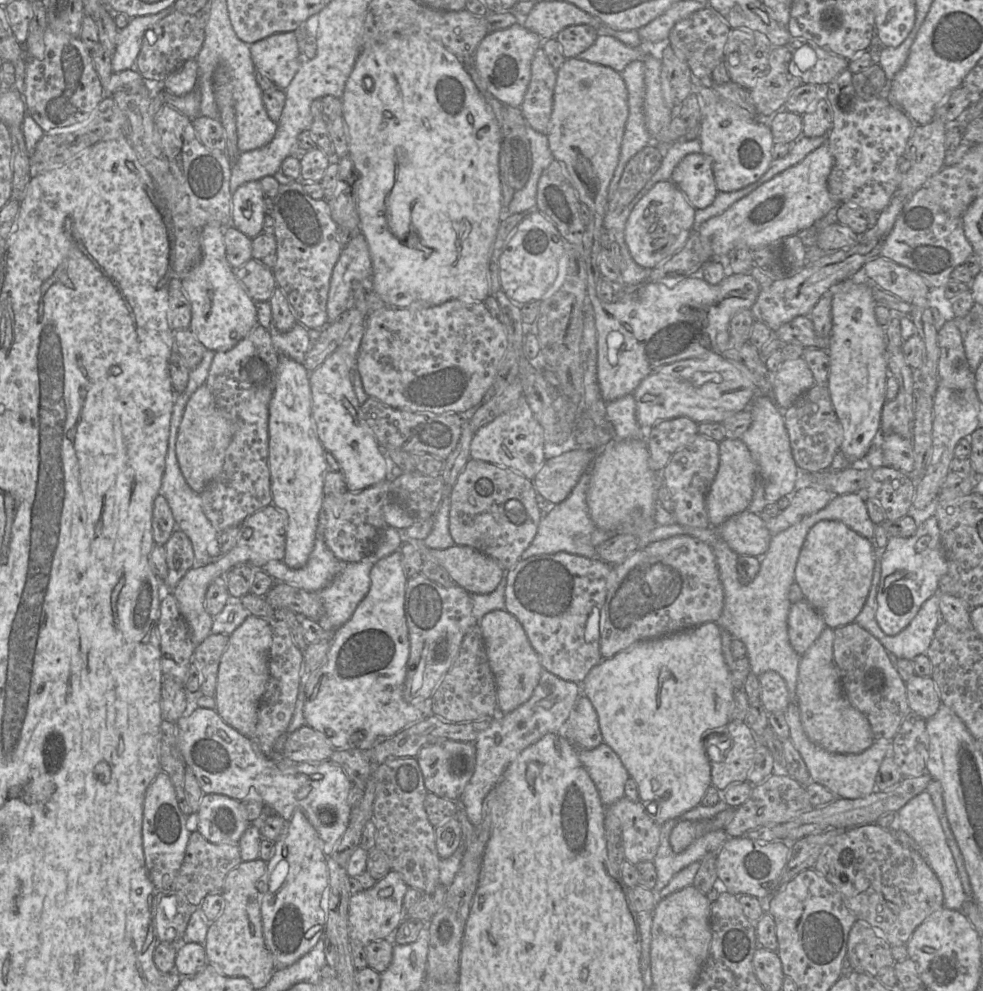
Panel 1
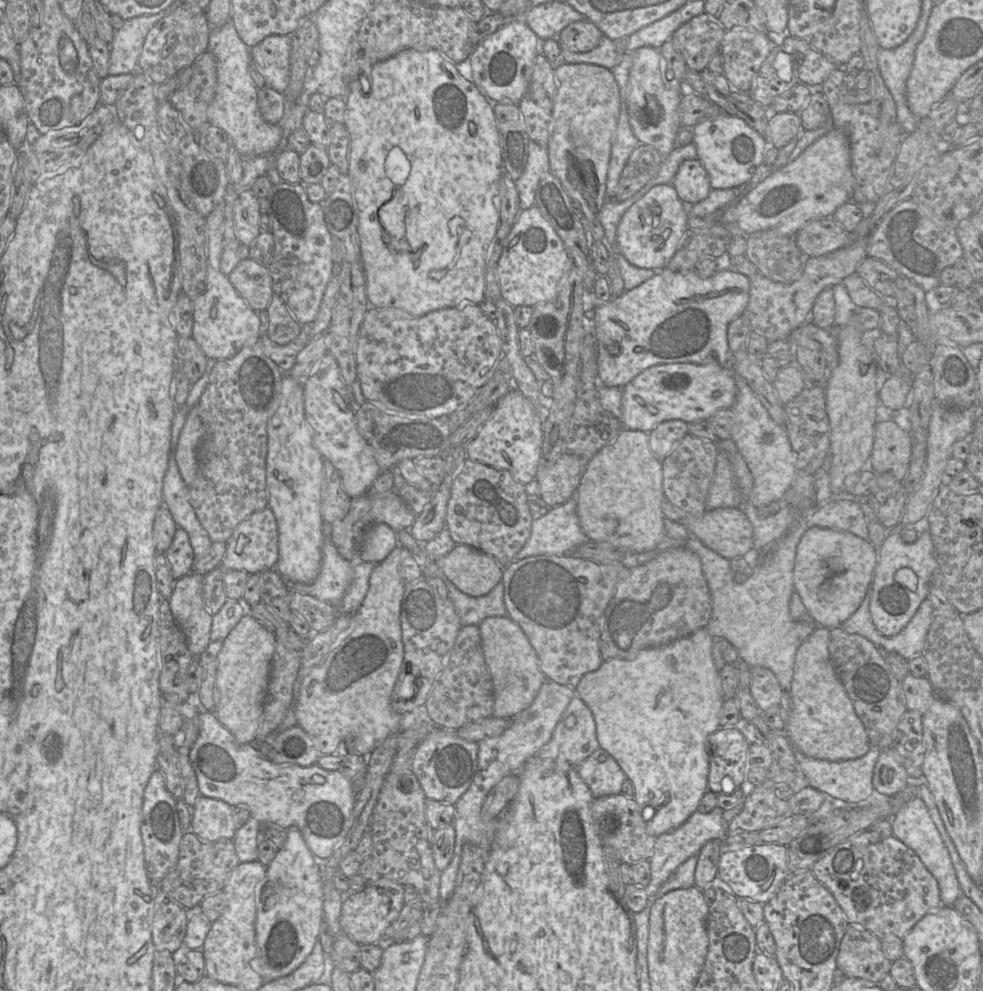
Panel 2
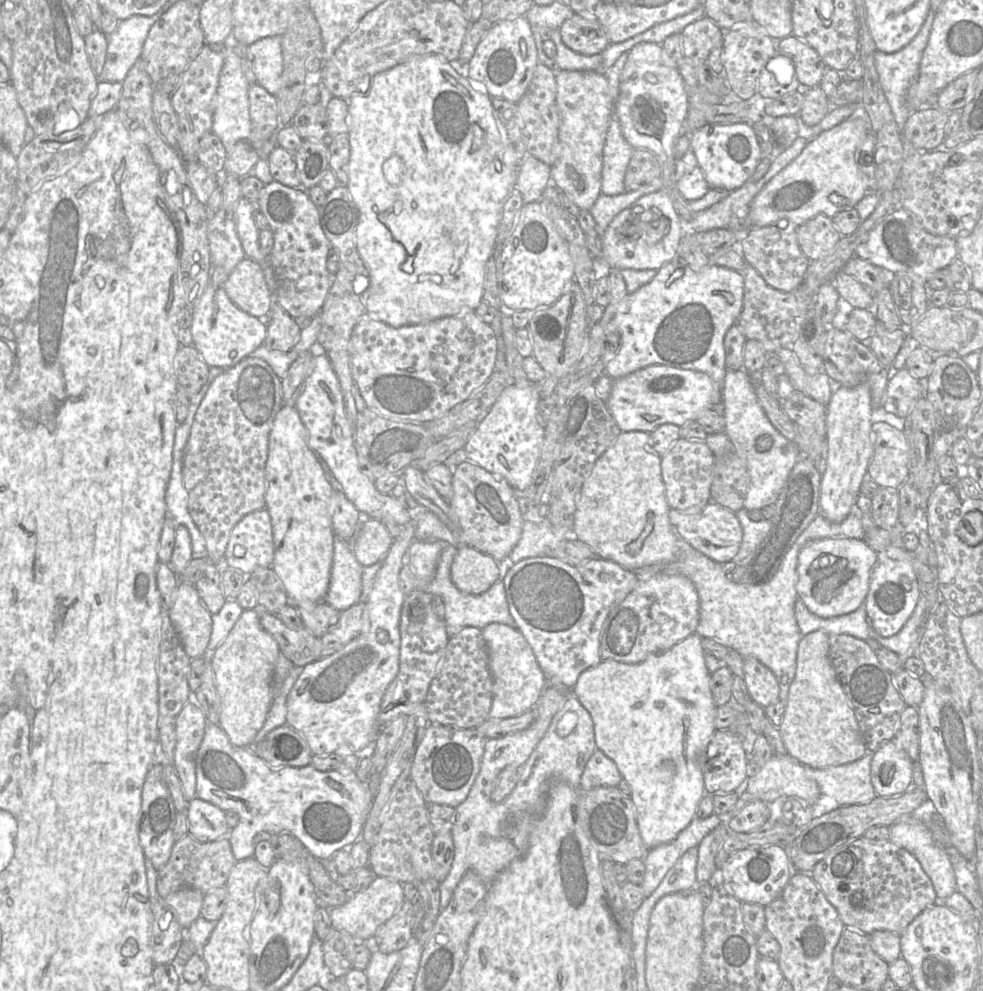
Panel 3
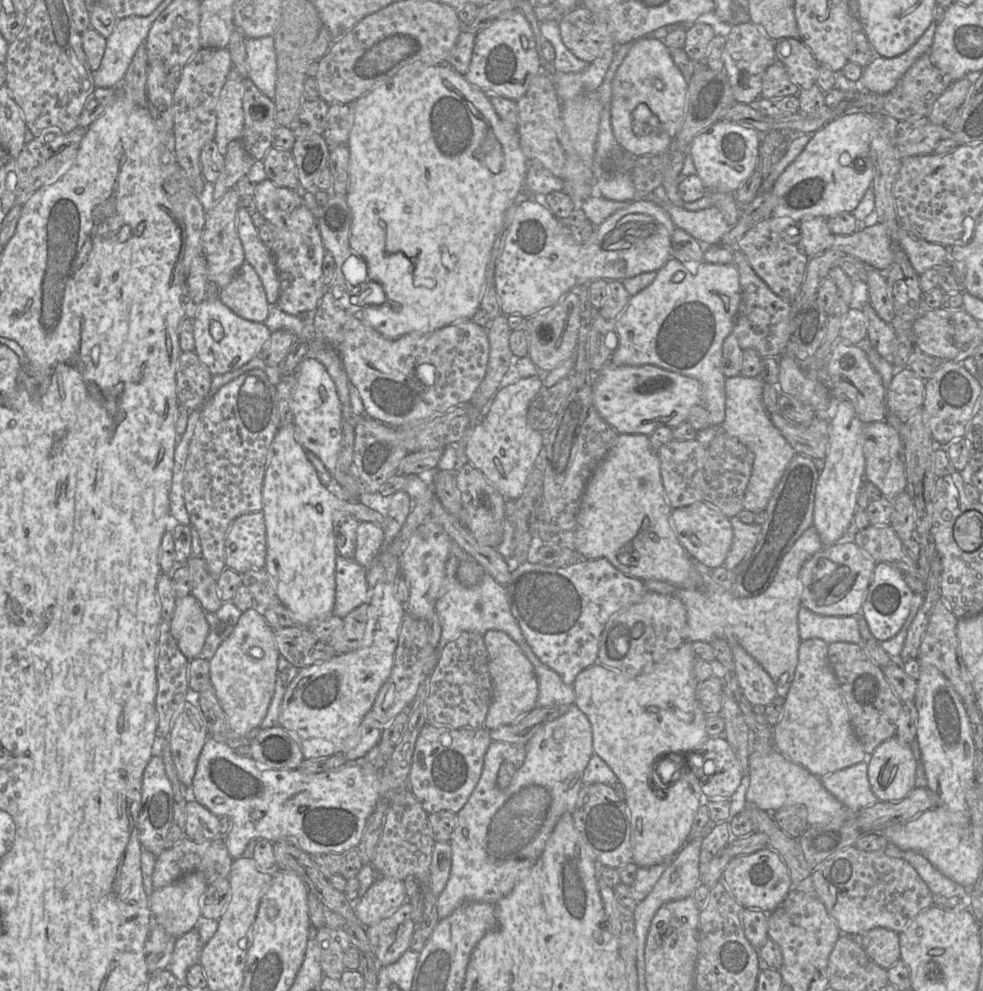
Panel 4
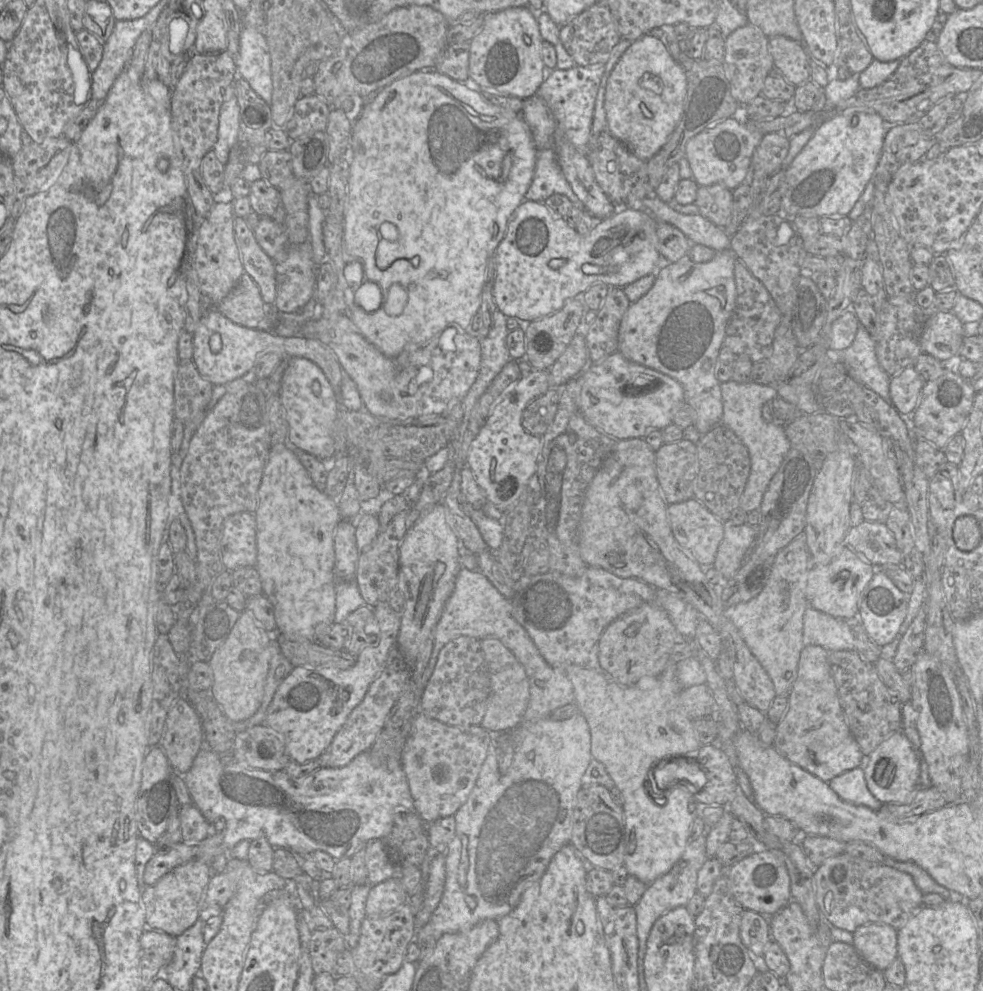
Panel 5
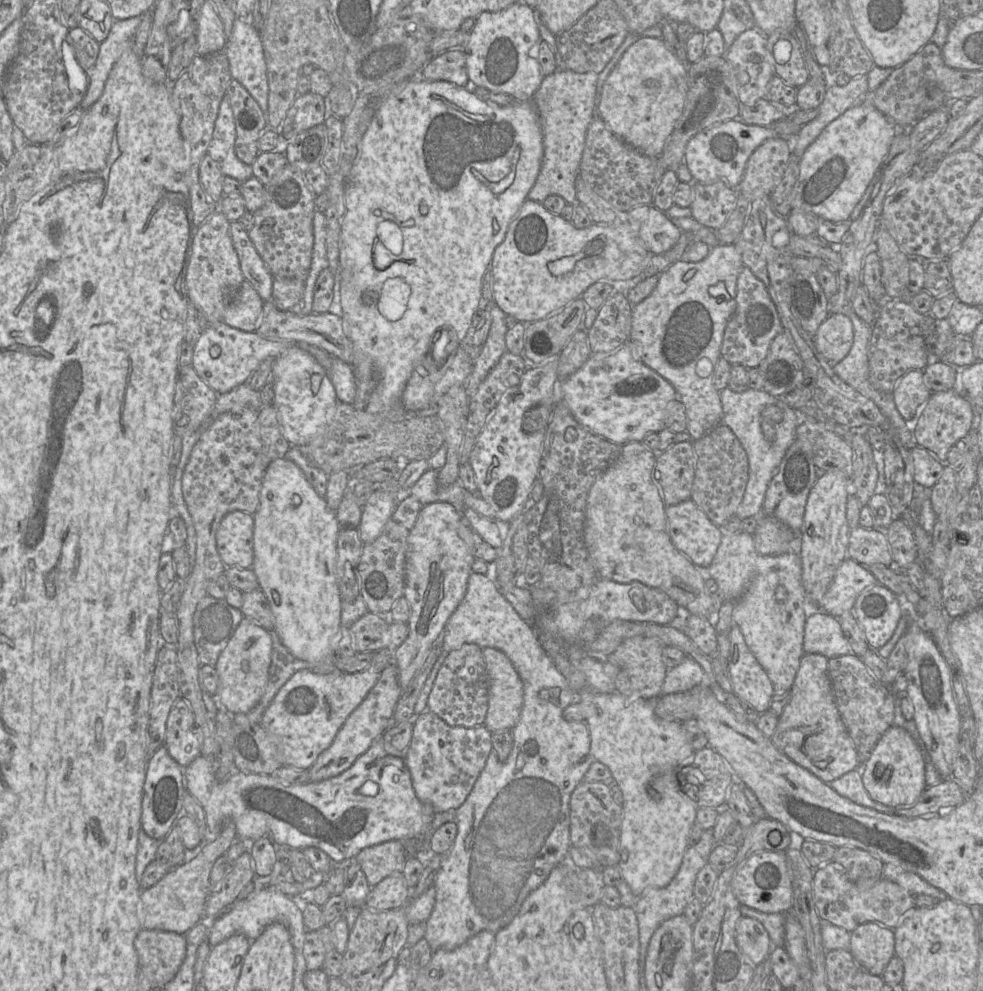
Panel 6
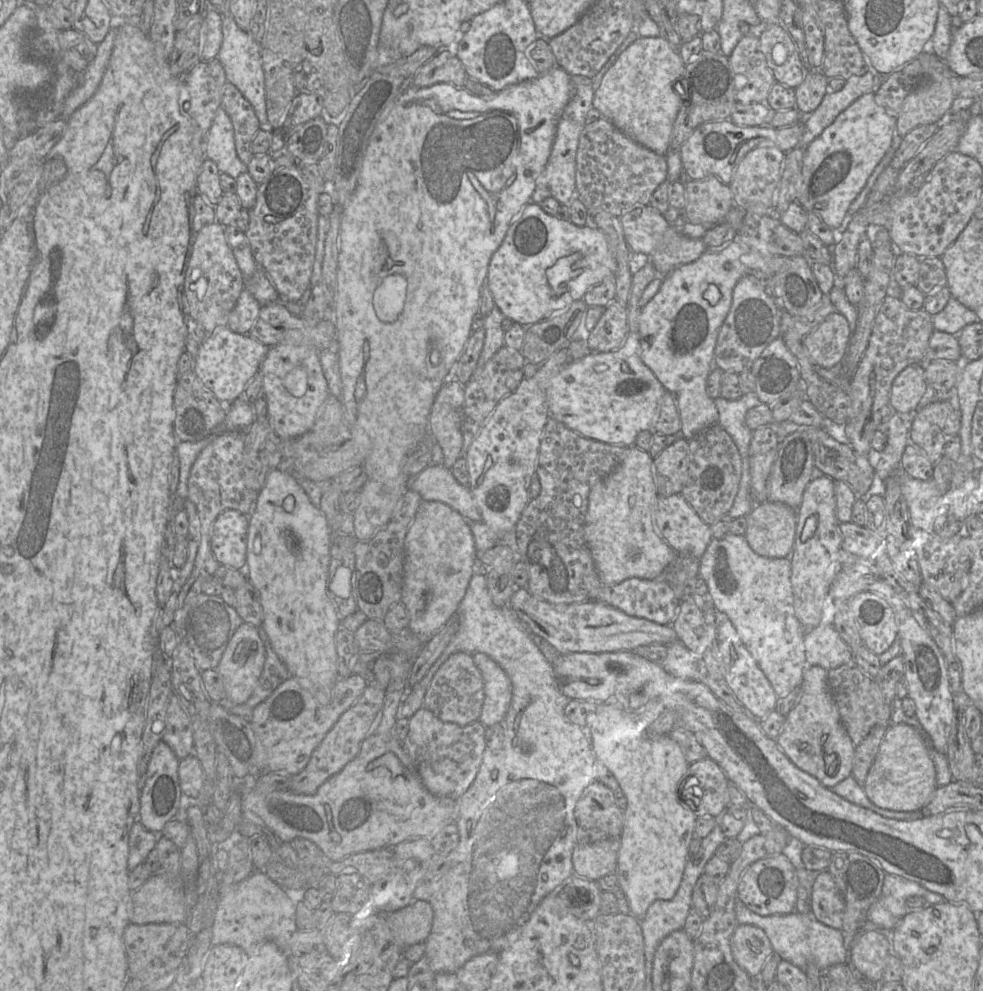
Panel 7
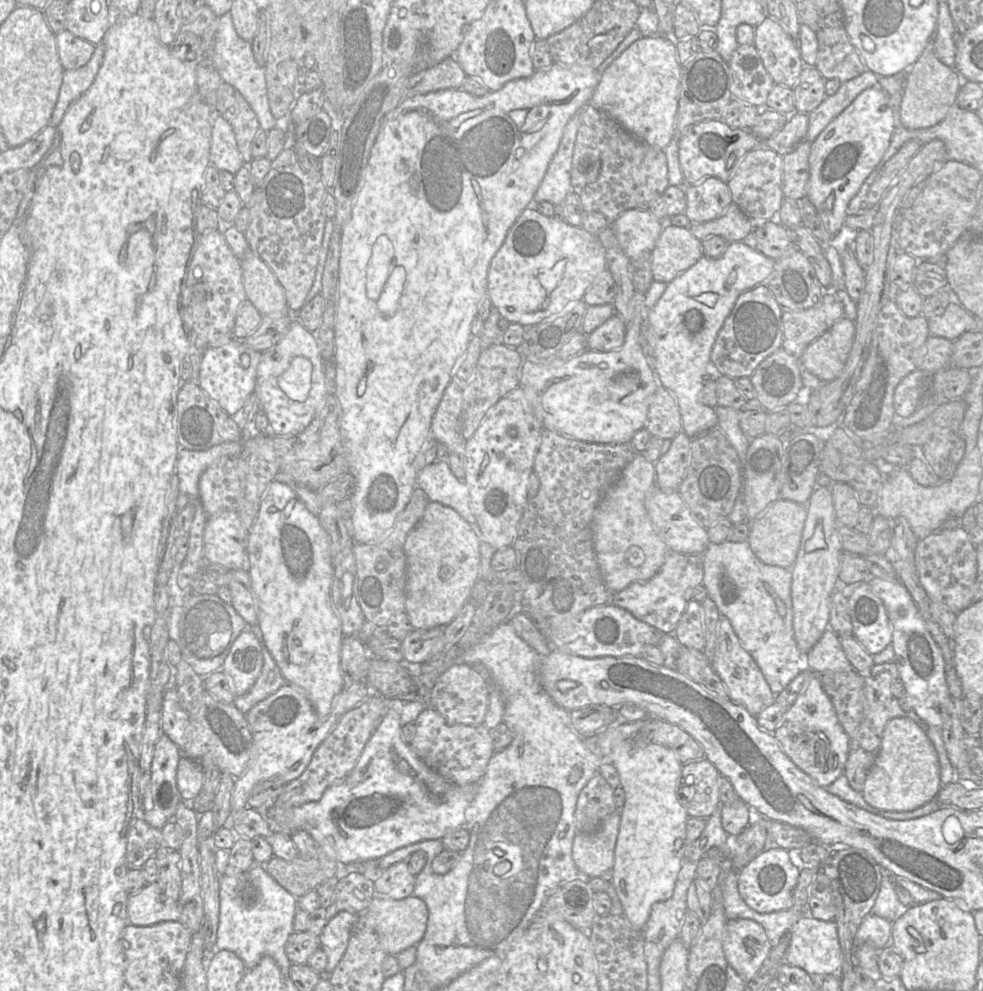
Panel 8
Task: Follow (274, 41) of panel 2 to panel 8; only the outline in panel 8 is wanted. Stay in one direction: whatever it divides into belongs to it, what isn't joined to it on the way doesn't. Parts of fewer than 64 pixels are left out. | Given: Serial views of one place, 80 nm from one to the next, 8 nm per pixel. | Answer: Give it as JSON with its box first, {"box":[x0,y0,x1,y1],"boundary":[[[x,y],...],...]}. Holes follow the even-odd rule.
{"box":[211,12,279,133],"boundary":[[[230,12],[219,17],[211,63],[220,74],[223,82],[233,86],[247,101],[257,116],[260,131],[267,133],[279,124],[270,111],[264,67],[256,62],[251,42],[243,40],[237,34]]]}

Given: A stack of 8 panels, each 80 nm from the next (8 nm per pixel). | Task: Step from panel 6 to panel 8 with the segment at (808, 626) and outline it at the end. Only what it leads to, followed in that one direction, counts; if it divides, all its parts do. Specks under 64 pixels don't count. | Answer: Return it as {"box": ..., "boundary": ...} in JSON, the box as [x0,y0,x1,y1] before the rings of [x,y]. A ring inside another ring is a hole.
{"box":[804,628,853,674],"boundary":[[[830,628],[824,631],[817,643],[804,655],[806,667],[815,674],[853,670],[841,647],[839,636]]]}

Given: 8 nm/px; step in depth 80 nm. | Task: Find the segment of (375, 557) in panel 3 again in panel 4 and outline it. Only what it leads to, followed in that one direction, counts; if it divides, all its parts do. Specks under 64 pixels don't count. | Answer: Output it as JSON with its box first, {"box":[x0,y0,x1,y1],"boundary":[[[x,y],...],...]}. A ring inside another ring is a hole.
{"box":[354,522,384,568],"boundary":[[[360,522],[357,528],[354,560],[367,568],[382,550],[384,529],[372,522]]]}

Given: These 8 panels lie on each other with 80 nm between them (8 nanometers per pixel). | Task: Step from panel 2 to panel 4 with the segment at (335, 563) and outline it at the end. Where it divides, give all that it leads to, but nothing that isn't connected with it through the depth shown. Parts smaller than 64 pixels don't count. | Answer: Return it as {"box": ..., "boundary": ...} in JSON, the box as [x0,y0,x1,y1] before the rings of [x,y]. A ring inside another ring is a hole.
{"box":[333,557,369,619],"boundary":[[[336,557],[335,605],[333,613],[343,619],[352,610],[369,602],[366,569],[354,559]]]}

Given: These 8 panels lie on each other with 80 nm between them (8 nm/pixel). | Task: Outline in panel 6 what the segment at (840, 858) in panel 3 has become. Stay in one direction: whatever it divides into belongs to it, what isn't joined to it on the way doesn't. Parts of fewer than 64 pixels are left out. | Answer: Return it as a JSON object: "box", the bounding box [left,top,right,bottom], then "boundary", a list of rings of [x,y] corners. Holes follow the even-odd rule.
{"box":[813,861,915,932],"boundary":[[[830,861],[813,872],[813,900],[819,918],[852,932],[860,924],[877,923],[894,929],[907,911],[915,907],[915,896],[898,884],[880,878],[871,888],[859,889],[844,874],[841,866]]]}

